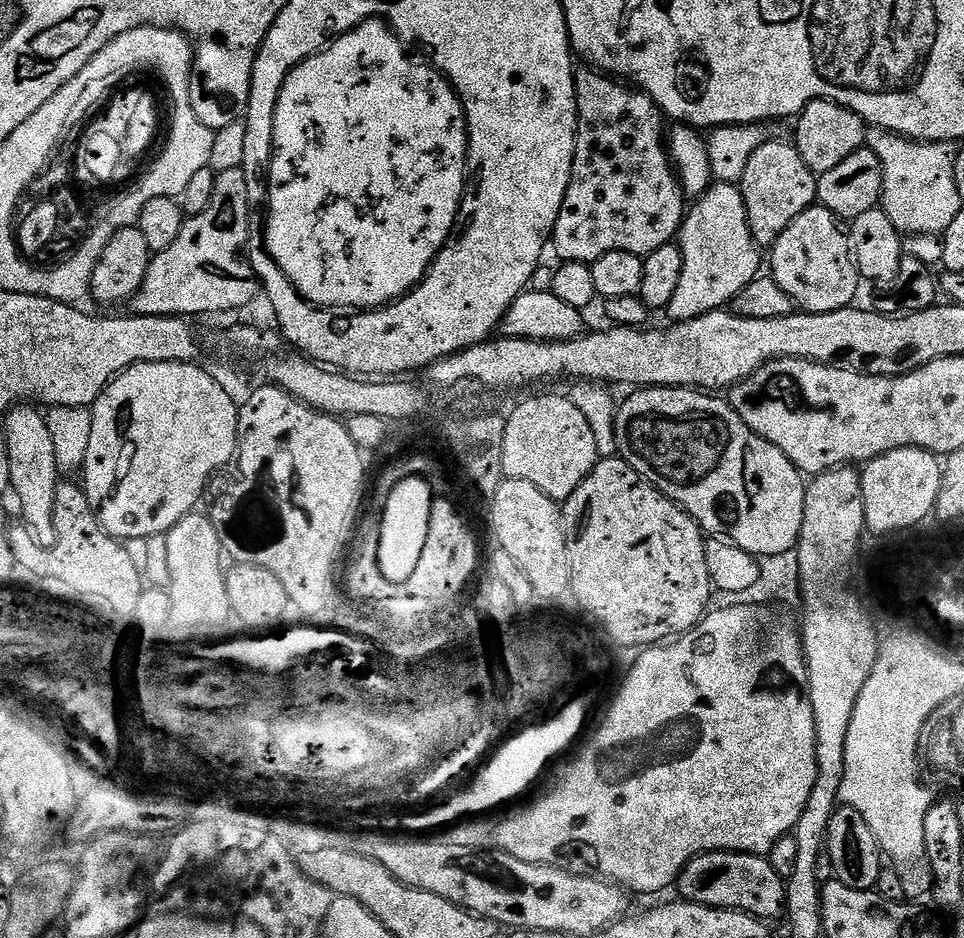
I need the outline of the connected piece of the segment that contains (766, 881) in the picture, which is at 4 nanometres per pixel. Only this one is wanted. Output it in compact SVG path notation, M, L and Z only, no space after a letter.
M704 852L680 871L678 889L689 904L701 904L707 908L733 908L758 917L765 922L773 922L786 912L786 880L774 870L771 859L755 856L749 852Z

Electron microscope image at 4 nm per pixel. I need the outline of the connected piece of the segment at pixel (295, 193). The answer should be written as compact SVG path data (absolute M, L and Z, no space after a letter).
M373 18L364 21L354 31L337 36L327 48L306 58L288 75L282 86L282 94L278 98L274 114L272 165L268 167L266 177L268 225L262 229L262 235L264 246L272 260L278 262L278 266L284 271L286 278L290 278L297 292L302 293L317 308L371 310L385 307L400 299L423 280L432 261L446 247L457 227L466 191L468 119L464 116L460 97L447 79L431 63L419 64L418 61L411 60L407 51L409 49L383 19Z

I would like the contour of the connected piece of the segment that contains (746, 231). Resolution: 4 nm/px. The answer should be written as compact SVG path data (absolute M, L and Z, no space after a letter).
M713 182L687 209L680 225L678 243L684 259L682 278L674 290L671 311L685 312L685 317L704 316L735 301L750 281L761 275L761 245L752 237L746 202L735 184Z

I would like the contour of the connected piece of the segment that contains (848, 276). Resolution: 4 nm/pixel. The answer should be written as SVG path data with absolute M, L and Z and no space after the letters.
M813 206L798 214L794 222L778 237L776 243L771 245L772 269L770 275L773 280L790 294L793 305L799 306L804 312L837 312L849 307L856 296L856 291L862 287L859 272L856 271L856 262L852 259L852 245L847 231L842 229L841 221L834 213L819 206Z

